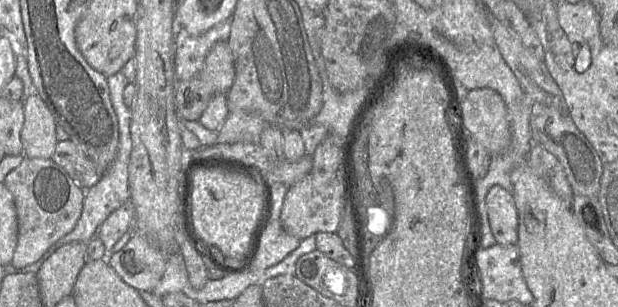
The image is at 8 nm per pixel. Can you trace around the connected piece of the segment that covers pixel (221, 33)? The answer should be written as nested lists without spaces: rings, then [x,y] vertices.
[[[229,17],[199,35],[190,35],[184,29],[177,27],[175,35],[175,79],[177,83],[197,75],[213,46],[219,41],[228,39],[231,19]]]

